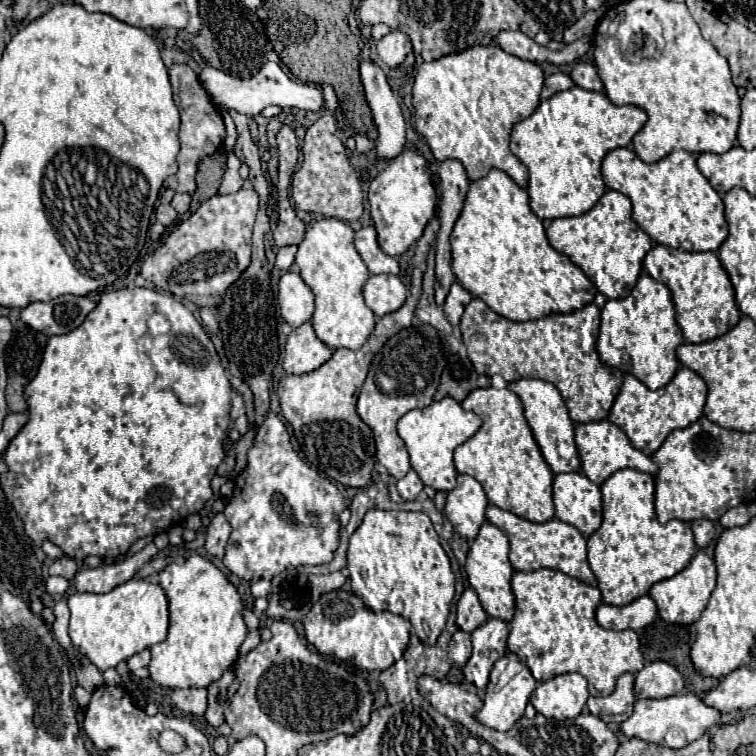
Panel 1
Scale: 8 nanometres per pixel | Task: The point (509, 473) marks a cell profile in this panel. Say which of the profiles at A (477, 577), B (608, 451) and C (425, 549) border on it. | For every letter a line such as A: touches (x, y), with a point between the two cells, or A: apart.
A: apart
B: apart
C: apart

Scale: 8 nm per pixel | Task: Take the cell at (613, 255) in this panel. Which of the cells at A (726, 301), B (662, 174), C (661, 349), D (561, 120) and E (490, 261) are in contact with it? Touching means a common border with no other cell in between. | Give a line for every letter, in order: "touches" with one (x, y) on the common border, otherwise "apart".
A: touches (645, 256)
B: touches (631, 213)
C: touches (628, 293)
D: touches (582, 213)
E: touches (570, 260)

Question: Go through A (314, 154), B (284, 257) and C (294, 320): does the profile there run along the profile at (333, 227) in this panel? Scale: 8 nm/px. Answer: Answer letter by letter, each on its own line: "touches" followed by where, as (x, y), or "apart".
A: touches (339, 219)
B: touches (295, 256)
C: touches (309, 289)

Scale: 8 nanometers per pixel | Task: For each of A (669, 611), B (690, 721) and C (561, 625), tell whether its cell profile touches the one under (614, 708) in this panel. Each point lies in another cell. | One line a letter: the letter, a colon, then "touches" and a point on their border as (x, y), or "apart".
A: apart
B: touches (630, 715)
C: touches (614, 685)

